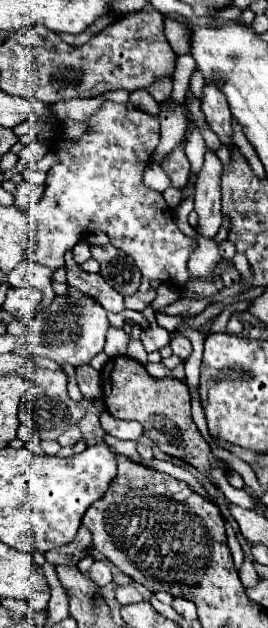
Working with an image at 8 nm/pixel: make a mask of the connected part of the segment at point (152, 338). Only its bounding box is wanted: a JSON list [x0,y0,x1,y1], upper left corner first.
[140,305,170,353]

